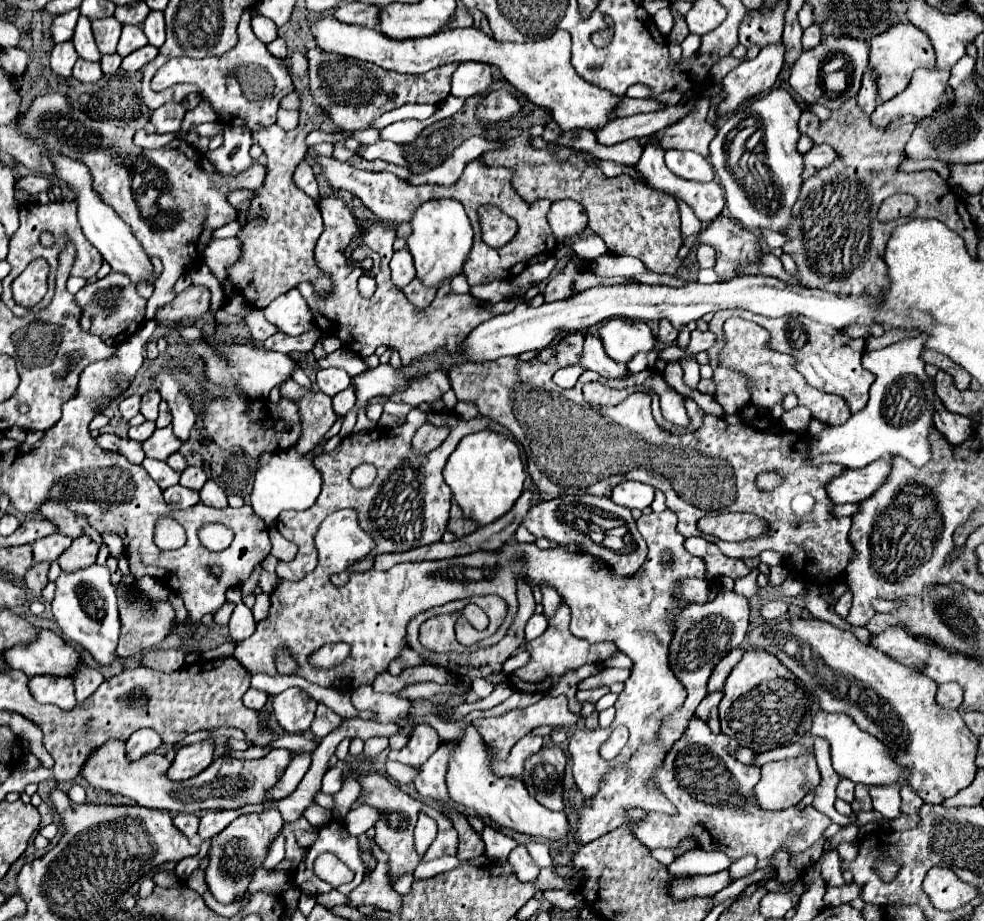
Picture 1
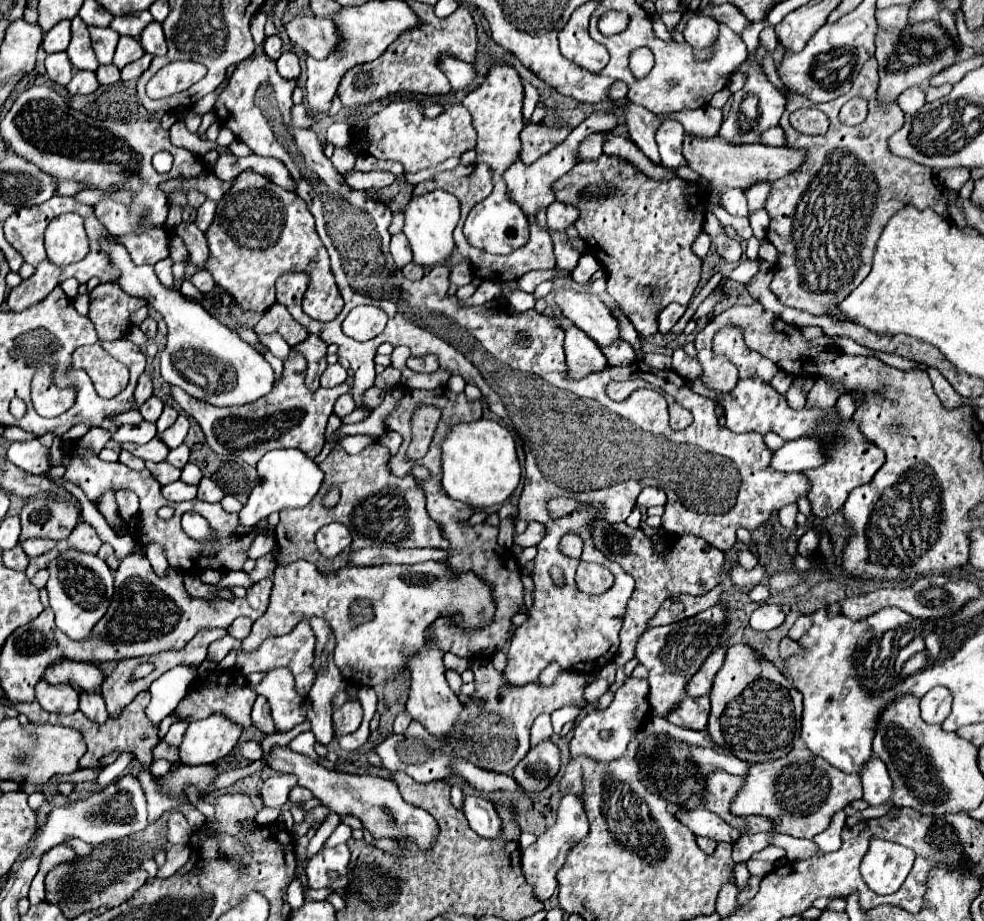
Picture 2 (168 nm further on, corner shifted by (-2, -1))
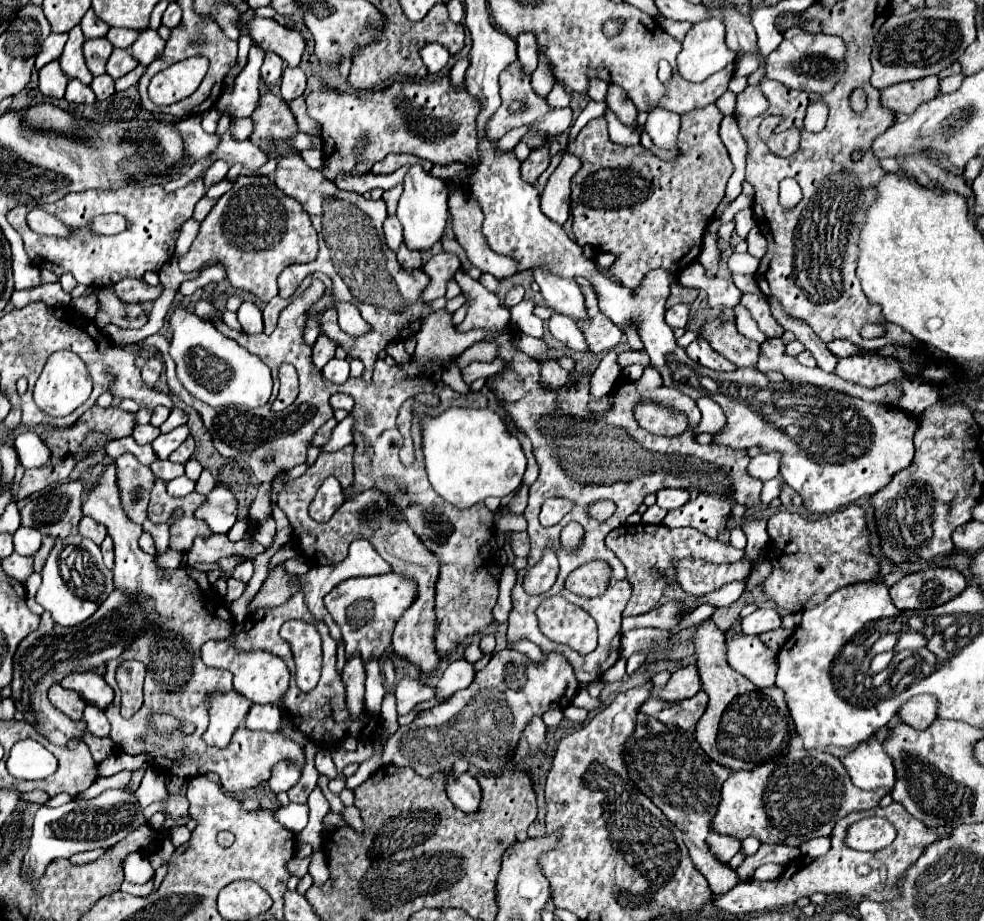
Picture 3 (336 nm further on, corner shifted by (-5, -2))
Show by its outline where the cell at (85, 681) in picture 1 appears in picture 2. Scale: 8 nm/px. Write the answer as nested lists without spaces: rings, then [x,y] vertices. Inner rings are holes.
[[[80,693],[80,711],[96,723],[104,723],[108,719],[104,697],[100,693]]]

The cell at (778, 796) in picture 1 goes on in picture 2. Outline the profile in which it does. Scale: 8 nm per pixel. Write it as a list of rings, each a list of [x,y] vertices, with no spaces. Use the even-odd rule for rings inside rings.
[[[792,749],[782,759],[752,765],[746,775],[746,785],[732,801],[732,813],[764,815],[774,819],[776,831],[812,839],[830,825],[836,811],[846,809],[854,799],[862,799],[858,775],[846,775],[834,769],[810,749]]]

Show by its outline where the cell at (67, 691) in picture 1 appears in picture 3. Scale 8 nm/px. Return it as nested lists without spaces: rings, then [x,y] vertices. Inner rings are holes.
[[[55,684],[49,688],[49,702],[59,708],[63,714],[67,714],[73,720],[83,718],[83,710],[85,710],[85,702],[81,700],[79,694],[75,694],[73,690],[65,690],[63,686]]]

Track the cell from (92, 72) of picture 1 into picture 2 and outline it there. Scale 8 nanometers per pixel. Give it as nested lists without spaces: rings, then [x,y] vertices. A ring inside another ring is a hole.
[[[74,71],[72,81],[68,83],[70,95],[88,95],[98,89],[98,79],[96,73],[84,73],[84,71]]]

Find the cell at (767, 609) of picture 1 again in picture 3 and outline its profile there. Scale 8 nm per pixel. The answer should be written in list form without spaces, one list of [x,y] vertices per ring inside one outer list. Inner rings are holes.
[[[759,608],[753,614],[749,614],[747,618],[743,618],[741,626],[743,626],[743,634],[759,636],[763,632],[779,628],[781,626],[781,616],[771,608]]]

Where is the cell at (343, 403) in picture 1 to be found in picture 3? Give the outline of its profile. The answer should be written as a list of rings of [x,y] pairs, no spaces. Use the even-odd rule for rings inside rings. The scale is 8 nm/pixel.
[[[337,392],[337,394],[331,396],[331,406],[333,408],[343,408],[343,410],[349,410],[351,412],[353,398],[349,394],[345,394],[345,392]]]

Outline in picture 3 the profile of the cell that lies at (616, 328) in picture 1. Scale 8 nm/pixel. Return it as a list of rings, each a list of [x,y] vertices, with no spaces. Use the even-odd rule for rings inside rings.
[[[531,268],[533,278],[541,288],[541,296],[545,298],[547,306],[559,314],[565,314],[573,320],[587,320],[587,308],[585,298],[577,286],[575,280],[559,278],[557,274],[551,274],[547,268]]]

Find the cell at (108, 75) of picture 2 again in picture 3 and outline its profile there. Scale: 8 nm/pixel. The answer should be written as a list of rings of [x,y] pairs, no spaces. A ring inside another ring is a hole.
[[[103,74],[103,76],[93,78],[93,82],[91,82],[91,90],[95,92],[97,100],[107,100],[107,98],[115,92],[115,82],[109,80],[107,74]]]

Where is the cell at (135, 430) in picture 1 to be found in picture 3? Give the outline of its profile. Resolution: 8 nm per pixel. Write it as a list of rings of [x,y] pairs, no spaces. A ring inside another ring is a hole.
[[[143,424],[143,426],[137,426],[135,432],[133,432],[133,438],[137,444],[151,444],[157,436],[159,436],[159,428],[151,426],[151,424]]]

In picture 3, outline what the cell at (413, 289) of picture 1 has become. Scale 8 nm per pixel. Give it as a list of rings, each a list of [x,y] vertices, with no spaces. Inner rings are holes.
[[[403,246],[403,248],[397,250],[397,260],[407,270],[415,270],[415,268],[421,268],[423,266],[421,264],[421,254],[417,250],[409,250],[407,246]]]

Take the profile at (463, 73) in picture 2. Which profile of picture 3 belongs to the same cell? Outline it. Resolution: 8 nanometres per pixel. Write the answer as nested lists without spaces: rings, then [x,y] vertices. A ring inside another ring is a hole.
[[[437,42],[427,44],[427,46],[421,48],[421,60],[423,60],[423,64],[427,66],[429,74],[441,72],[441,70],[447,66],[449,56],[451,56],[451,54],[447,52],[447,48],[443,48],[443,46],[437,44]]]

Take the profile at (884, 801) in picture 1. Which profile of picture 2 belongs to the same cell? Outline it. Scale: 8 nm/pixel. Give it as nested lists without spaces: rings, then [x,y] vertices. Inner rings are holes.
[[[874,757],[866,763],[864,771],[860,773],[862,787],[864,787],[864,801],[872,807],[884,805],[892,797],[892,779],[888,775],[886,765]]]

